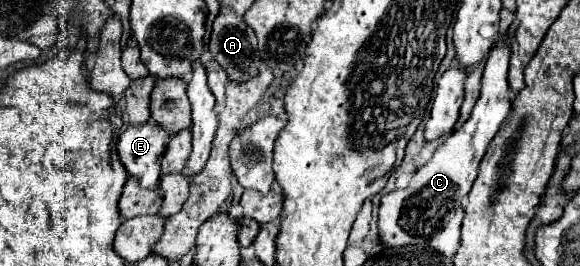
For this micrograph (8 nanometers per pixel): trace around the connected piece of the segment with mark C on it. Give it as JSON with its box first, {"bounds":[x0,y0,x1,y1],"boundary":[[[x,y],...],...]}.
{"bounds":[377,36,509,248],"boundary":[[[503,36],[503,40],[489,52],[487,56],[487,66],[485,66],[485,72],[483,72],[483,80],[481,80],[481,96],[469,116],[469,120],[453,130],[449,134],[449,138],[433,152],[431,160],[419,168],[413,178],[411,178],[411,184],[405,188],[405,190],[393,190],[389,194],[385,194],[381,198],[381,206],[379,206],[379,220],[377,220],[377,226],[379,226],[379,242],[383,246],[389,246],[389,248],[395,248],[395,246],[407,246],[407,244],[425,244],[433,234],[437,234],[441,228],[443,228],[443,220],[447,216],[451,216],[463,202],[463,198],[469,194],[471,190],[471,184],[477,176],[477,168],[479,168],[479,162],[489,146],[489,140],[497,134],[501,122],[507,118],[507,112],[509,112],[509,98],[507,96],[507,90],[509,90],[509,84],[507,84],[507,64],[509,64],[509,46],[505,42],[507,38]]]}

